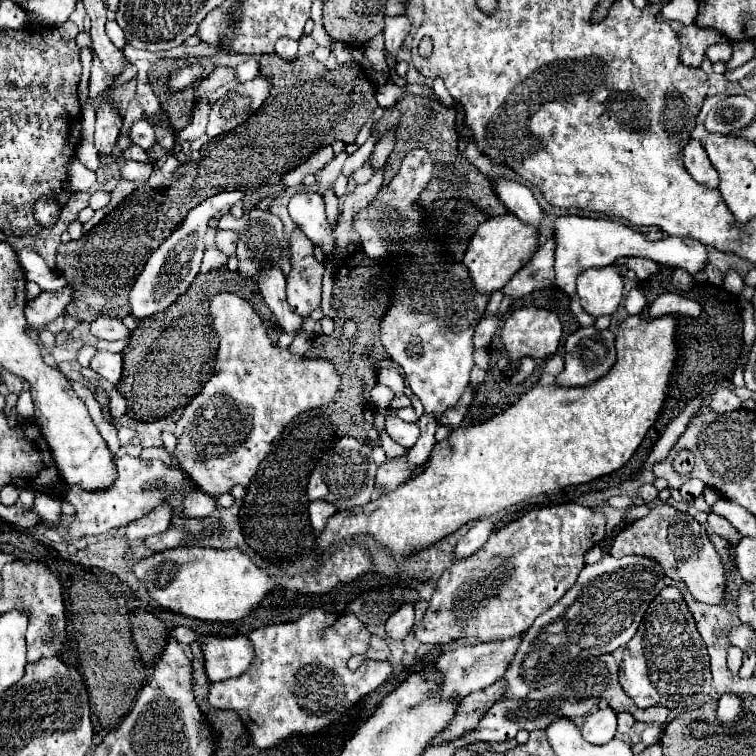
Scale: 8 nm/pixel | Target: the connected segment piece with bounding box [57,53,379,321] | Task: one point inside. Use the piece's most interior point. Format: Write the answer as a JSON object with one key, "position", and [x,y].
{"position":[309,106]}

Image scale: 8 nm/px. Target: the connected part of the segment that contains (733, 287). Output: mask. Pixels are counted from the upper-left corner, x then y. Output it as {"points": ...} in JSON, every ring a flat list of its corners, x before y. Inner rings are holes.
{"points":[[729,271,727,279,725,279,725,287,727,287,727,291,729,291,729,293,739,295,739,293,741,293,741,289,743,289,743,277,741,277,739,273,735,273,735,271]]}

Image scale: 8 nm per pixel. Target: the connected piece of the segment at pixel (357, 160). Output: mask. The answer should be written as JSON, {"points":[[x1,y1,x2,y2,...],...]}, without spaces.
{"points":[[375,137,367,139,363,147,359,147,355,153,351,153,351,155,347,157,345,165,343,165,343,175,351,177,353,171,357,171,357,169,359,169,359,167,369,159,369,155,373,153,373,147,375,147]]}

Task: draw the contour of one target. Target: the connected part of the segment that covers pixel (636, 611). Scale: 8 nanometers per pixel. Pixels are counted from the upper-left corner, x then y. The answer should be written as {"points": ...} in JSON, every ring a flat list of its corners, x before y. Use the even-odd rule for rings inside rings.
{"points":[[605,555,601,561,585,565,567,595,541,613,527,633,523,633,515,659,503,675,507,683,503,697,525,699,531,689,541,689,559,681,561,673,571,671,577,661,611,653,627,645,649,603,663,587,665,573,661,565,643,555,625,555,621,559]]}

